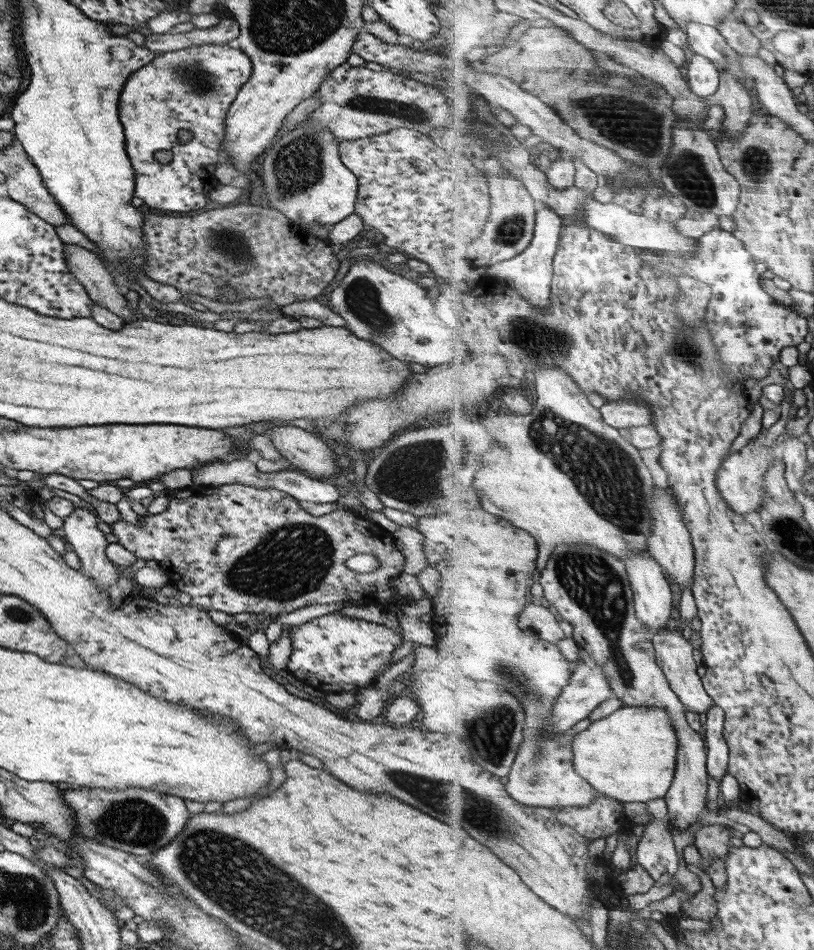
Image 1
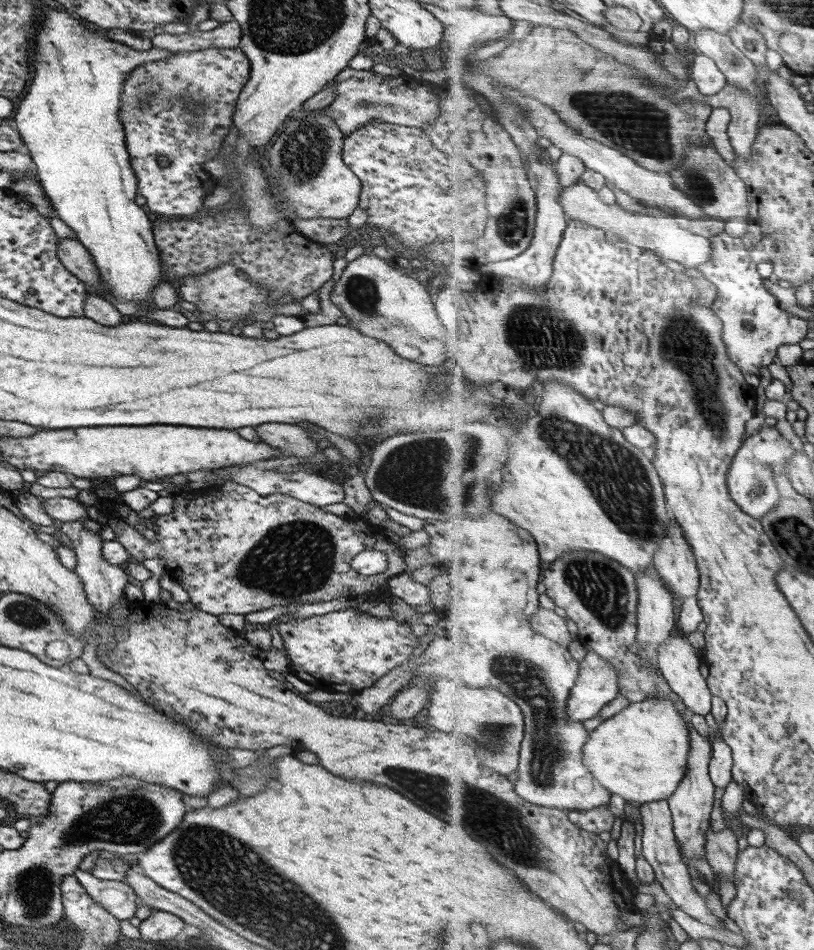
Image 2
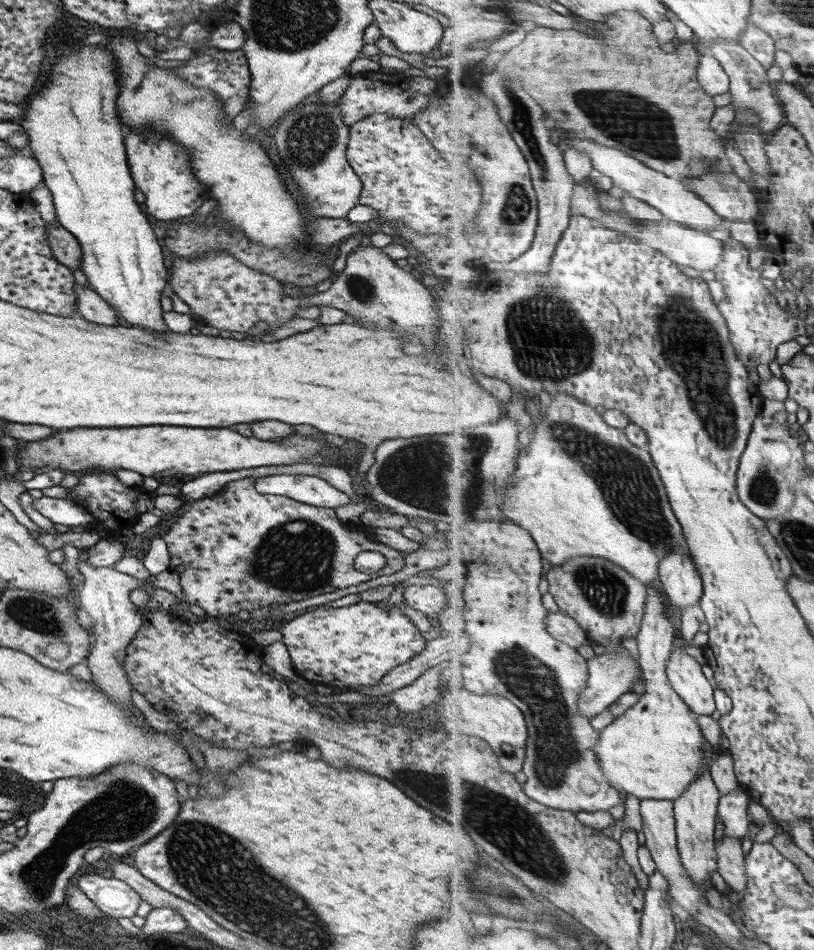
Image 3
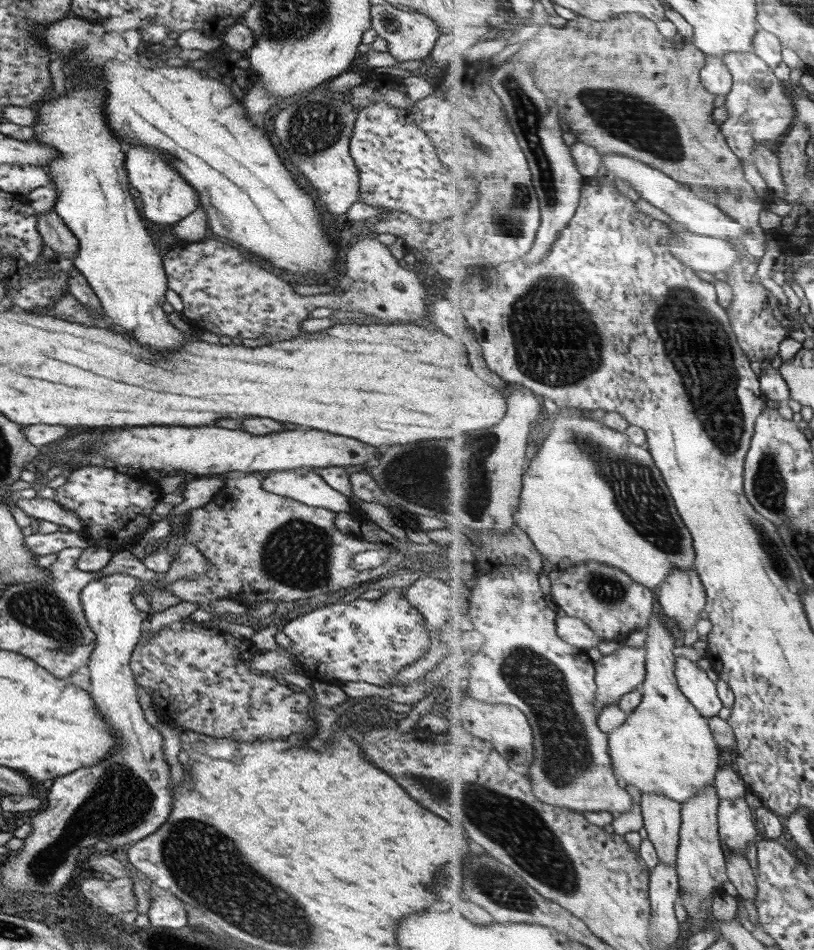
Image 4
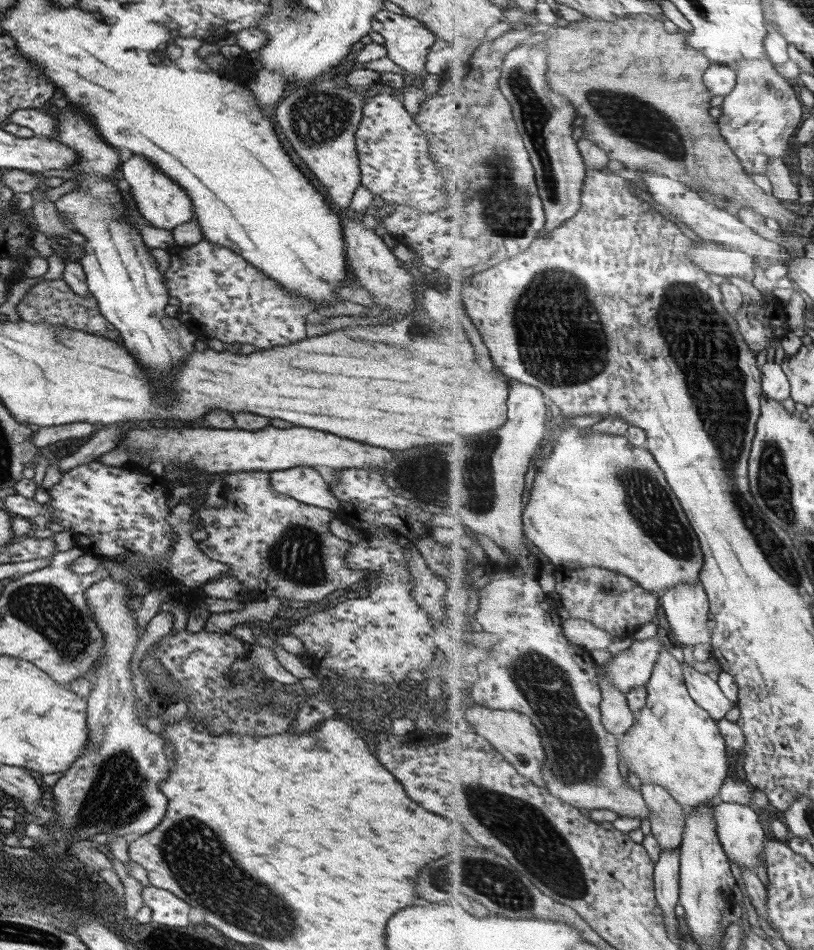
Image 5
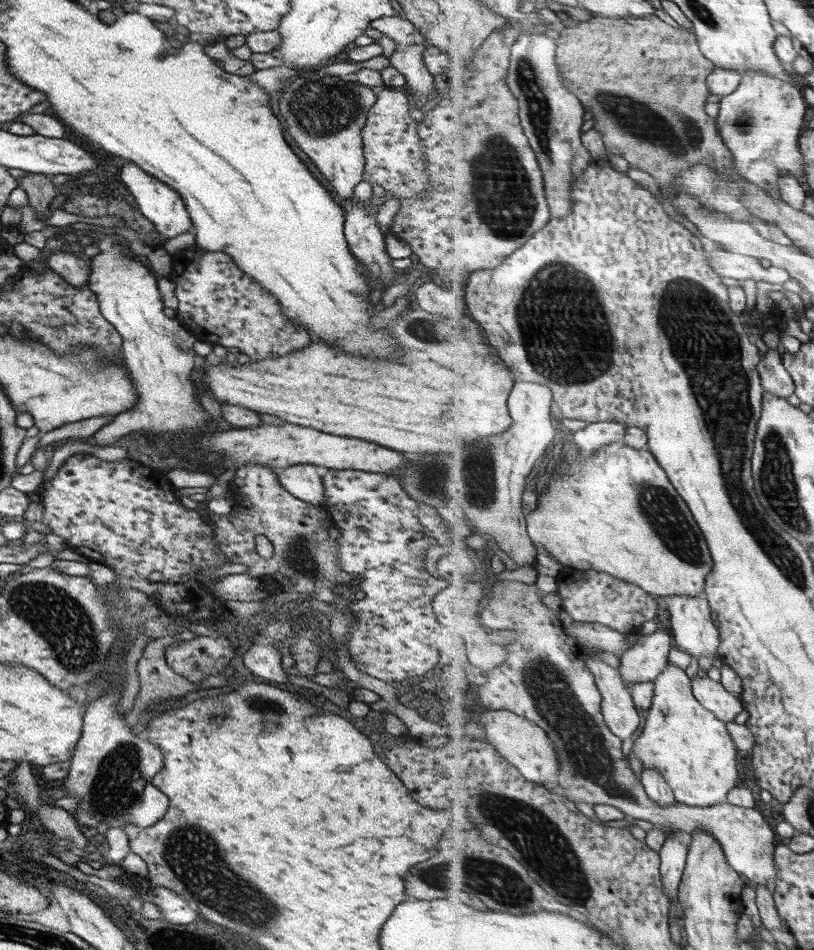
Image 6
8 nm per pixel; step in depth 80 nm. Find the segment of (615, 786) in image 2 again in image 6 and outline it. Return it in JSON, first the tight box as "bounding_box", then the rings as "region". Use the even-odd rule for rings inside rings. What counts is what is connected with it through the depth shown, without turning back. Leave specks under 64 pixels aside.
{"bounding_box":[627,663,739,807],"region":[[[671,663],[654,681],[655,696],[652,707],[644,713],[644,724],[638,736],[627,743],[627,748],[634,752],[644,770],[659,770],[671,785],[678,802],[689,806],[709,807],[727,802],[727,794],[739,784],[738,746],[731,736],[727,723],[707,710],[695,696],[692,678],[685,674],[685,669]]]}

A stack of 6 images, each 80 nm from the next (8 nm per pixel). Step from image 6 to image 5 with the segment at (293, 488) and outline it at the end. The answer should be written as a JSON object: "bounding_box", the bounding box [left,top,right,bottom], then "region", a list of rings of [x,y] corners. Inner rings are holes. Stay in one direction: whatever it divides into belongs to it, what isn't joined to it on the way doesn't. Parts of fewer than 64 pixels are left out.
{"bounding_box":[269,467,340,511],"region":[[[293,467],[269,472],[271,488],[302,504],[330,511],[340,507],[339,501],[331,495],[325,480],[313,467]]]}

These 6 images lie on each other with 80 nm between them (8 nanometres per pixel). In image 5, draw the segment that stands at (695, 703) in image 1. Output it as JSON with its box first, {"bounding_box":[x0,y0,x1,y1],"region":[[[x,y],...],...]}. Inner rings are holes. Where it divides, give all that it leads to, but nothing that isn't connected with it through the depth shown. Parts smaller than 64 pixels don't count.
{"bounding_box":[682,662,738,720],"region":[[[685,662],[682,663],[682,667],[691,696],[699,706],[708,710],[715,720],[723,720],[729,714],[729,710],[737,706],[738,701],[730,699],[723,692],[722,686],[707,676],[707,671],[701,672]]]}

